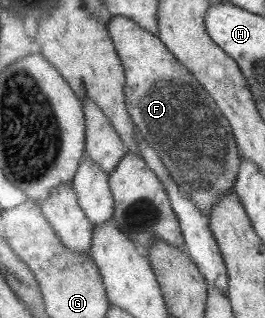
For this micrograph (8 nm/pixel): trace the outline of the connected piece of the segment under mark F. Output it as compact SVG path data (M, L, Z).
M111 16L112 20L107 24L108 34L111 36L114 48L116 49L117 55L124 66L125 76L126 76L126 90L125 92L125 102L127 103L127 110L135 123L137 128L137 143L139 143L140 155L143 158L146 165L151 168L155 175L161 179L161 183L167 191L167 196L170 200L170 205L173 211L179 219L179 226L181 227L181 232L185 241L185 251L191 256L191 260L195 262L197 268L203 274L203 278L207 280L207 284L210 286L215 286L219 288L222 294L228 298L227 288L229 288L228 272L223 256L221 256L221 250L213 233L210 229L209 212L211 208L219 202L219 198L223 198L223 192L233 192L233 186L237 178L237 172L239 172L239 166L242 164L242 158L240 157L240 150L236 145L236 138L233 134L230 122L223 116L223 113L219 110L216 102L213 100L207 91L205 91L201 84L196 80L195 76L188 71L187 67L179 63L179 60L175 59L175 56L165 47L165 44L159 40L157 36L151 35L151 32L146 32L142 26L137 25L133 20L125 16Z

